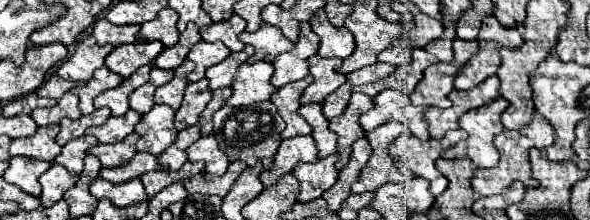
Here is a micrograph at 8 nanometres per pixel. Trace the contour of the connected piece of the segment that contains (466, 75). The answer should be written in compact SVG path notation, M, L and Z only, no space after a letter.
M488 16L482 22L478 44L480 52L456 76L456 90L470 90L494 76L500 68L500 48L520 48L522 36L518 30L504 28L494 16Z

